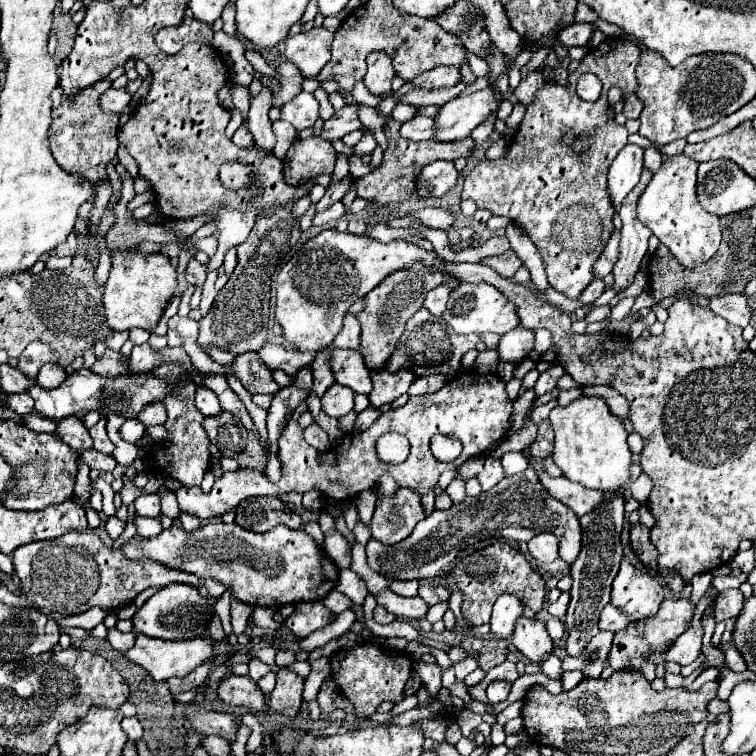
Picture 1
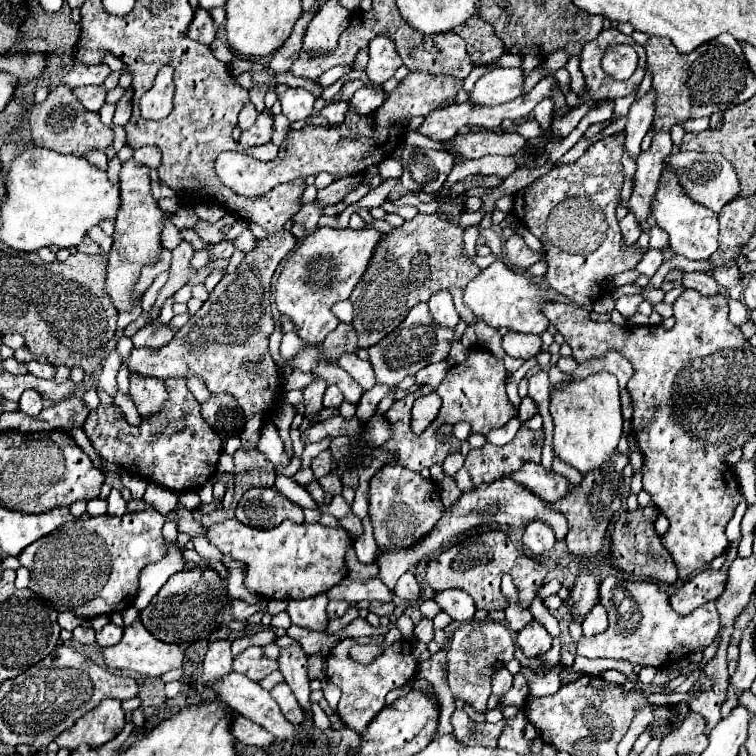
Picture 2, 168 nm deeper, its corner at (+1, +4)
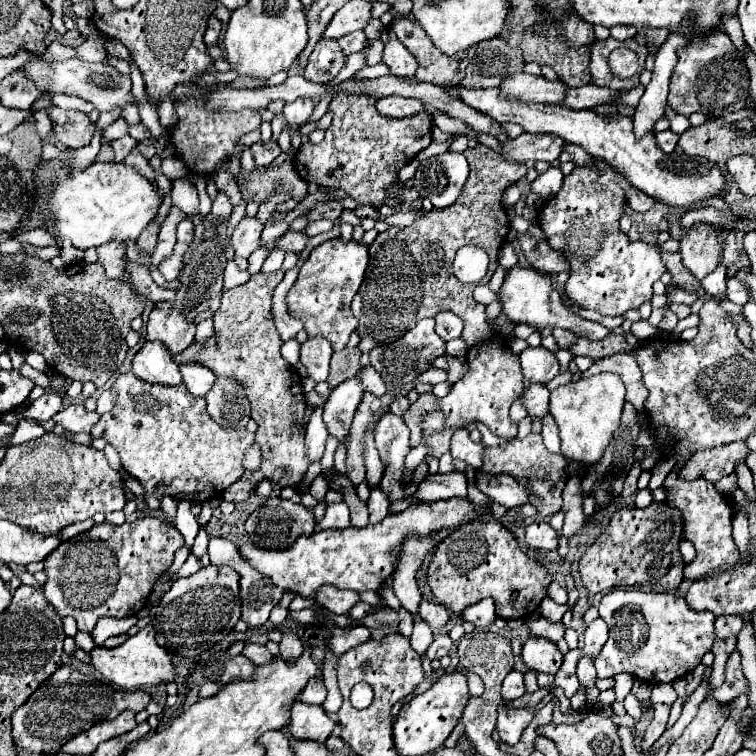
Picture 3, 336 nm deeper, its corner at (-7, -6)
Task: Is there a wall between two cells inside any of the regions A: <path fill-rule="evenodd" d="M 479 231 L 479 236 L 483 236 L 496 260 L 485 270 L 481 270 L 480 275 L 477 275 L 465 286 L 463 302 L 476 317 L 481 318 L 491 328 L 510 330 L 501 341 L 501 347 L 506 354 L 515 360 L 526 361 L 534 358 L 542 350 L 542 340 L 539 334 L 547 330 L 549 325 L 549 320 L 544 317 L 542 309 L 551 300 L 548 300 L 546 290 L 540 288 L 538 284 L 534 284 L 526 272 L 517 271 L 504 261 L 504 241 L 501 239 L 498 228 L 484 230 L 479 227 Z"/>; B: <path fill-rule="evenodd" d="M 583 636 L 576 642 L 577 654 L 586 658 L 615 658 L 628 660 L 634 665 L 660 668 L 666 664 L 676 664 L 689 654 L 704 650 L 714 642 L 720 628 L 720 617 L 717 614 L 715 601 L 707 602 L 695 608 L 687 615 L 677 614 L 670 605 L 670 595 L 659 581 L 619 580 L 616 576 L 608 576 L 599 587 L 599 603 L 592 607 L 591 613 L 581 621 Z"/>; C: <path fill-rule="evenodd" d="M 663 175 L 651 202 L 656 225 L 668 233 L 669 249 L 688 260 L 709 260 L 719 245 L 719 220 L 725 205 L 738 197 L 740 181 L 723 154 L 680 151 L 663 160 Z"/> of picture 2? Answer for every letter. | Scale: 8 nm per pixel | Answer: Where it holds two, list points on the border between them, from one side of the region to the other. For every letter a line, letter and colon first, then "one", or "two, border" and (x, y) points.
A: two, border (510, 331), (515, 330), (538, 335)
B: two, border (599, 602), (607, 616), (607, 627), (594, 635), (583, 636)
C: two, border (664, 170), (668, 168), (674, 174), (685, 195), (717, 214)

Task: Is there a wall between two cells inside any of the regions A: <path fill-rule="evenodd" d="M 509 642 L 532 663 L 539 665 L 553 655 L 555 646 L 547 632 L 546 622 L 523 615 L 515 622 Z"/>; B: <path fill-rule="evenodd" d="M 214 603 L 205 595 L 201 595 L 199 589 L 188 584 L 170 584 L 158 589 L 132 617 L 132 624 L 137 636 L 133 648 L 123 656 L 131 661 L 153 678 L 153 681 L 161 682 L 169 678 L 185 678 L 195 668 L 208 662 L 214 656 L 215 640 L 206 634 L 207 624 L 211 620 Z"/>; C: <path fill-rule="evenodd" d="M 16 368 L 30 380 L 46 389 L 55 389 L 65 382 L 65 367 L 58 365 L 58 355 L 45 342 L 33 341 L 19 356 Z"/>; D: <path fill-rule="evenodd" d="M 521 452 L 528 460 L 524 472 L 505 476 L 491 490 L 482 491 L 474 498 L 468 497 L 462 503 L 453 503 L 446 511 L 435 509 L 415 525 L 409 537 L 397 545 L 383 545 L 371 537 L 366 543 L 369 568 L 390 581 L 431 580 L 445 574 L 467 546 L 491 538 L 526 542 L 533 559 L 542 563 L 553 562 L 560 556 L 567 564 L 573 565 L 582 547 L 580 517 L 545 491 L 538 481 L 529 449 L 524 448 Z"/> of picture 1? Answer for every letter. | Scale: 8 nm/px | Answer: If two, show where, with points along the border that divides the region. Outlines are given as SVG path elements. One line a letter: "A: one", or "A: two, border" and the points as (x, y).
A: one
B: two, border (137, 633), (140, 632), (152, 637), (165, 639), (192, 638), (196, 635), (205, 634)
C: two, border (57, 365), (51, 362), (46, 363), (38, 371), (36, 379)
D: two, border (527, 542), (539, 532), (550, 531), (557, 538), (559, 555)

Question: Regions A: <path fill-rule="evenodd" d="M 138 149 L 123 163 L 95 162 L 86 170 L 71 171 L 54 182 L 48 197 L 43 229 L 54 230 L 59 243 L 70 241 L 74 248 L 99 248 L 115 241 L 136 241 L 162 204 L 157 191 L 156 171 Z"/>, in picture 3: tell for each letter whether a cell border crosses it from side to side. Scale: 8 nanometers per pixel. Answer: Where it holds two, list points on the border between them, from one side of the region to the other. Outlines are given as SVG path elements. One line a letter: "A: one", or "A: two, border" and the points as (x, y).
A: two, border (122, 163), (140, 173), (156, 187)

